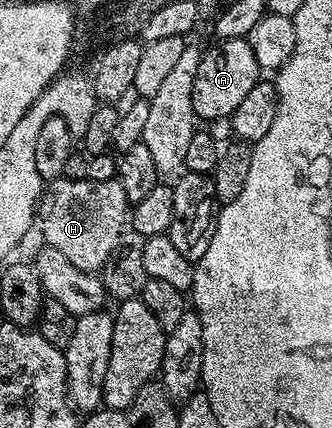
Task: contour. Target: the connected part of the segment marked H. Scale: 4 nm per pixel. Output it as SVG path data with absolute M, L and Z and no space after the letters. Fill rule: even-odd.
M117 178L108 182L96 182L95 180L51 180L45 185L44 191L38 201L36 209L36 224L40 229L42 227L42 236L47 245L56 250L60 250L60 254L64 254L64 258L68 258L68 262L72 262L72 266L80 266L80 270L85 272L97 273L104 266L104 262L108 262L108 254L112 254L112 250L116 250L116 242L122 237L124 229L128 224L128 205L126 195L120 186ZM74 198L80 198L80 202L74 206Z

